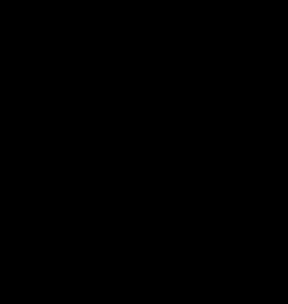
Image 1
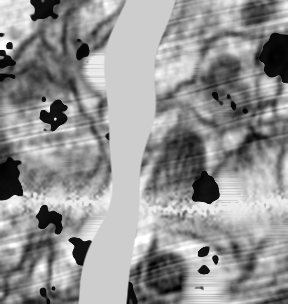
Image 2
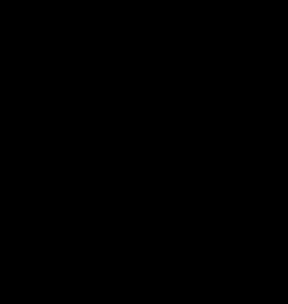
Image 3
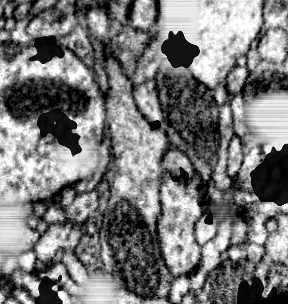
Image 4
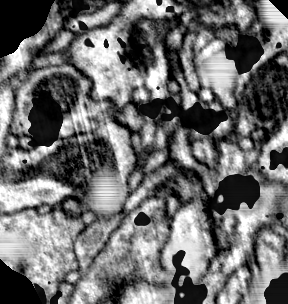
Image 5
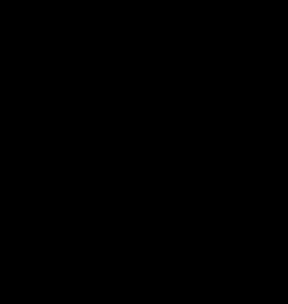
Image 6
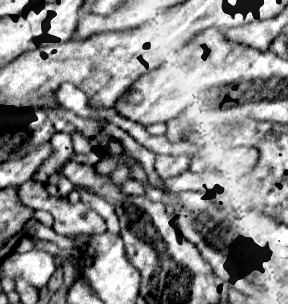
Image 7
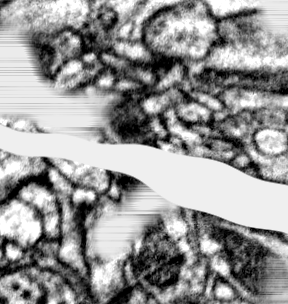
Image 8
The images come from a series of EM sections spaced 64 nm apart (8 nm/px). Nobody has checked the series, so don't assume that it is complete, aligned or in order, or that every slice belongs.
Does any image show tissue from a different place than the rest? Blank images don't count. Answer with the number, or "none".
4

